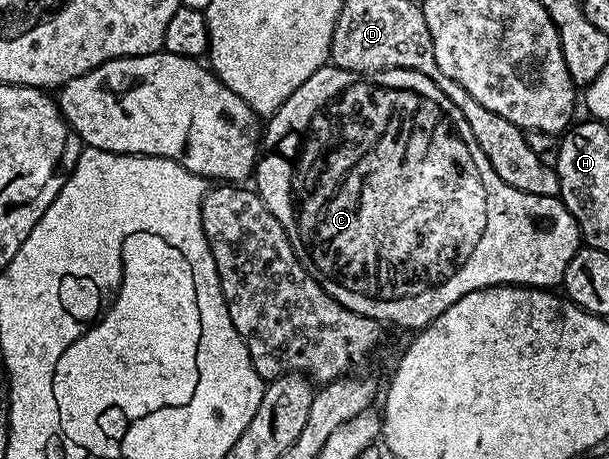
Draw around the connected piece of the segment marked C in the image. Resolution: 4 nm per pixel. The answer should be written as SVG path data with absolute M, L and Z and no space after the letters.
M330 63L323 66L285 103L277 112L271 114L261 137L261 156L255 163L253 188L259 197L273 211L273 219L285 227L285 235L289 235L289 243L297 255L299 262L321 283L321 287L341 307L349 307L349 311L357 311L357 315L372 317L377 322L392 321L403 329L418 331L423 329L437 315L449 311L457 299L469 295L469 291L488 289L494 285L528 285L531 289L554 290L565 275L565 267L569 267L569 259L581 248L579 228L569 215L569 211L558 197L538 197L532 193L521 191L517 187L509 187L497 171L485 159L485 151L477 147L473 141L473 130L465 123L465 115L449 100L449 95L429 79L429 75L421 75L421 71L412 69L386 69L380 73L354 73L339 69Z

